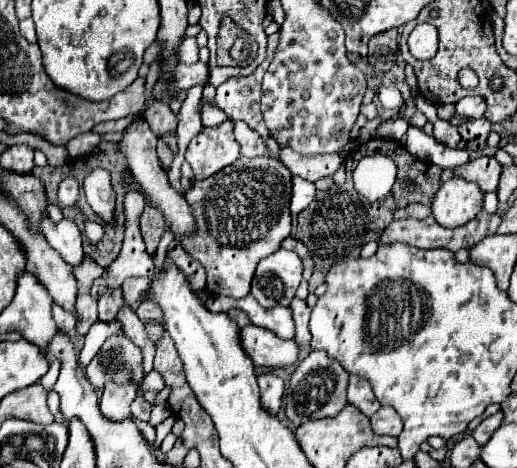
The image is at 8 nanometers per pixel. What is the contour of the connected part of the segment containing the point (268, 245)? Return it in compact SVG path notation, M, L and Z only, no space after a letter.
M271 155L261 157L239 157L231 167L217 171L211 179L193 181L191 189L187 189L185 199L195 217L195 235L183 237L183 249L197 259L207 271L207 295L227 295L233 299L241 299L249 293L251 279L257 263L275 253L281 247L281 241L291 233L291 215L289 215L289 199L291 199L291 173L289 169Z

